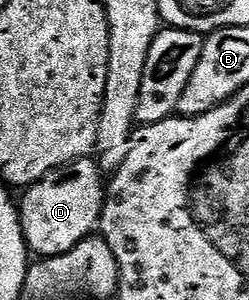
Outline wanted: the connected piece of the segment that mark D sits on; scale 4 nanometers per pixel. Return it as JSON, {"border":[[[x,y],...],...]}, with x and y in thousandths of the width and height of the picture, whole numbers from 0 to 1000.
{"border":[[[369,530],[285,537],[245,563],[213,563],[141,617],[116,617],[92,633],[96,660],[76,660],[80,740],[96,793],[116,833],[149,860],[229,857],[281,837],[313,810],[373,787],[378,767],[402,747],[402,710],[418,700],[418,647],[426,640],[426,590],[398,547]]]}

